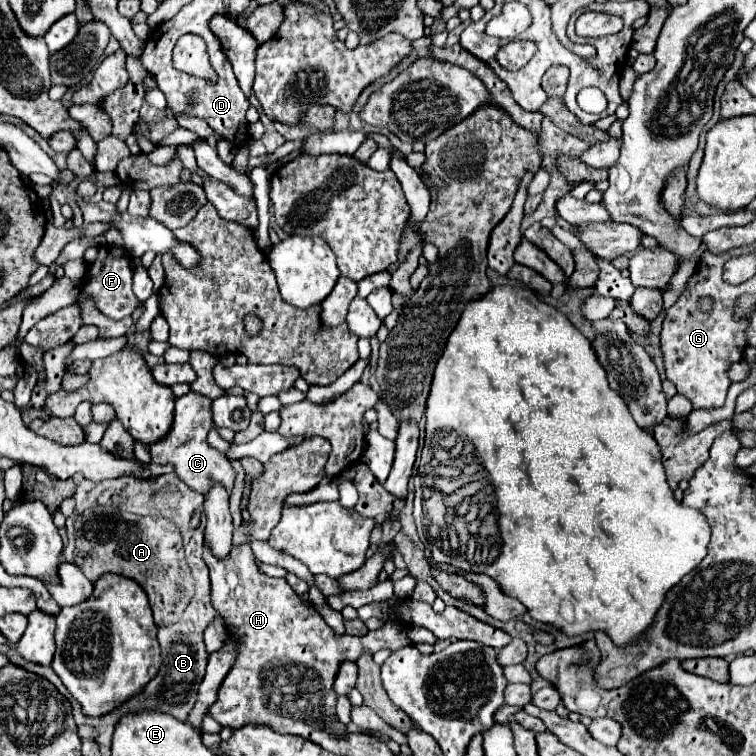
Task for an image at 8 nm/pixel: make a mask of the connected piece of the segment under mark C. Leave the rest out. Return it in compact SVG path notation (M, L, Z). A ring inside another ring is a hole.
M188 392L176 398L174 420L168 434L154 444L146 444L146 450L150 452L150 458L154 464L172 464L174 474L182 482L186 482L192 490L198 490L200 494L206 494L206 486L210 486L210 482L222 482L228 490L232 490L232 484L234 484L232 464L206 442L206 434L214 426L212 414L210 414L210 402L212 402L210 398L200 396L196 392Z

